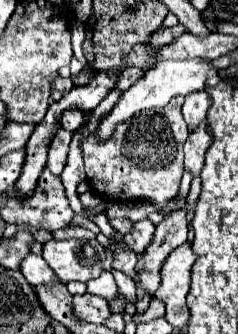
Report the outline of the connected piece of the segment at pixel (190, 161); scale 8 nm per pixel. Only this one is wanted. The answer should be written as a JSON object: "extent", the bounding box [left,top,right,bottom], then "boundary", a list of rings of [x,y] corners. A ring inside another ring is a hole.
{"extent":[184,121,212,177],"boundary":[[[206,121],[196,129],[190,131],[190,137],[184,143],[184,171],[192,173],[192,177],[198,177],[204,165],[204,153],[210,145],[212,137],[206,131]]]}

